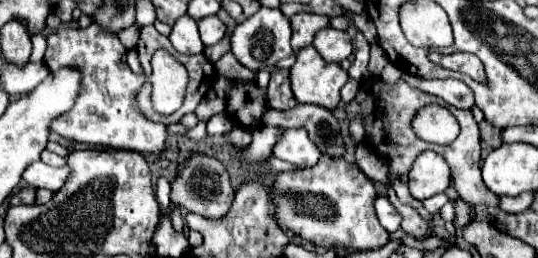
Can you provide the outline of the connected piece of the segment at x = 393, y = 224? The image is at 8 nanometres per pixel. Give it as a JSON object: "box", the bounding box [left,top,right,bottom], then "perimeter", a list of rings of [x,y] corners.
{"box":[376,196,400,234],"perimeter":[[[378,196],[376,198],[376,214],[380,218],[380,224],[392,234],[400,228],[400,214],[396,214],[394,206],[388,202],[388,198]]]}

